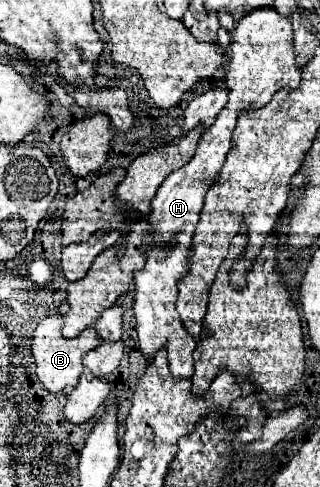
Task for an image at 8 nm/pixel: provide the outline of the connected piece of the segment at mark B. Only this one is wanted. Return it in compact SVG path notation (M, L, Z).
M56 314L56 316L44 318L32 336L32 354L36 360L36 374L40 382L44 384L44 388L50 392L66 392L70 388L76 388L80 372L84 370L82 356L100 344L98 334L94 330L84 330L74 340L66 340L60 334L60 330L62 330L62 316Z

